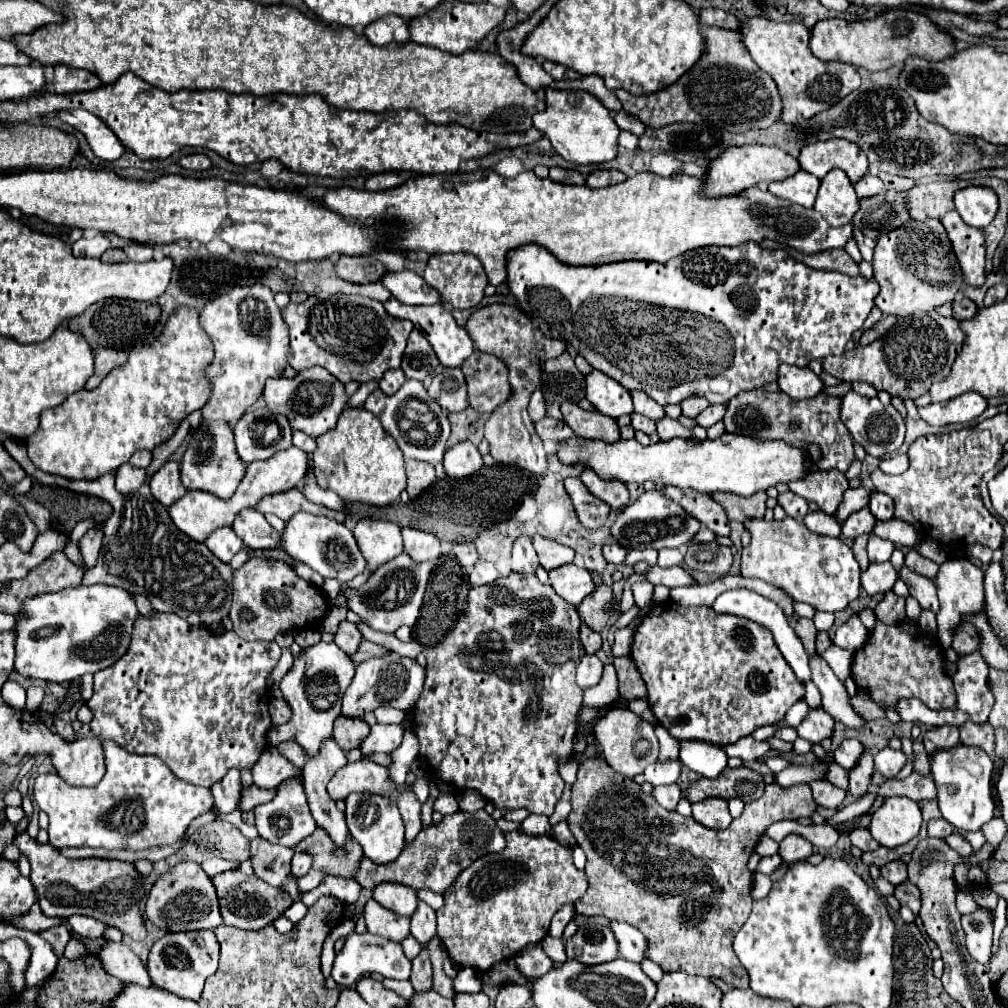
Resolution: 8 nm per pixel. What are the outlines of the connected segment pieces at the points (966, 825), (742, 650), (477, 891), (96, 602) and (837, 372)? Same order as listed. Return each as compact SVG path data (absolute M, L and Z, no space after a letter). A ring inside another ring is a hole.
M955 745L951 749L937 749L929 755L931 773L937 787L937 801L943 813L953 827L965 831L979 831L983 823L987 823L995 815L995 801L991 795L991 777L993 777L993 761L979 747Z
M671 599L647 613L633 635L631 657L647 685L647 699L657 723L675 739L697 739L715 745L735 743L755 729L777 723L787 709L803 699L805 687L775 647L771 631L735 615L719 615L711 607L683 607Z
M521 831L505 833L505 849L479 857L459 873L453 885L443 893L443 907L437 911L437 935L443 941L449 959L457 967L471 967L481 973L495 963L515 957L527 943L539 943L549 933L549 923L557 909L565 903L575 903L587 889L587 877L577 871L571 859L571 849L563 847L553 835L529 837Z
M91 585L91 587L73 587L73 589L63 589L57 593L47 593L47 595L37 595L37 597L29 597L23 601L21 611L15 615L15 627L13 631L15 635L15 671L21 673L23 677L29 679L43 679L47 683L69 683L77 677L83 677L85 673L97 673L101 669L111 667L117 659L121 659L121 655L127 651L129 647L129 639L131 639L131 625L137 617L137 607L131 599L131 595L127 591L121 591L121 587L111 587L111 585Z
M927 313L921 319L903 317L893 325L893 329L871 345L857 345L841 357L825 357L823 371L847 383L871 383L877 391L887 391L891 397L917 399L927 393L933 383L943 381L943 377L949 375L963 341L965 335L953 317L941 317L939 313Z

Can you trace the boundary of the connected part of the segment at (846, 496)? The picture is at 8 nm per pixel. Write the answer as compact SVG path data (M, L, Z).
M865 487L847 489L847 491L843 493L843 501L839 503L839 507L837 507L837 511L835 511L835 519L837 519L839 523L843 523L851 513L863 509L863 507L869 503L869 501L867 501L869 493L871 493L871 489L867 491Z

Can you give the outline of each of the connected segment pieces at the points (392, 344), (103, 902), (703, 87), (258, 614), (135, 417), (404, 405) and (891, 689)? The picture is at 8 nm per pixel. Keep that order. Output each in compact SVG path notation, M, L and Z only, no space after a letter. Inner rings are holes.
M311 295L303 303L289 303L281 315L291 337L289 365L295 371L319 365L341 383L381 381L387 369L399 369L407 337L413 331L411 321L391 317L381 301L361 295Z
M27 831L19 833L13 843L31 861L31 883L37 889L41 911L49 917L67 919L69 915L89 915L109 927L117 927L135 941L147 937L141 903L147 899L147 883L133 863L111 859L67 859L55 847L41 845Z
M705 27L703 35L707 39L707 51L699 65L695 65L679 83L655 93L633 97L627 91L617 91L617 99L623 109L637 119L641 119L647 127L663 127L675 121L687 123L713 123L731 133L743 133L749 129L769 129L773 123L781 119L783 103L779 89L769 73L759 69L759 65L751 59L743 35L731 29Z
M251 557L241 569L233 571L233 601L229 617L233 621L235 633L251 643L251 641L273 641L277 633L301 629L301 627L317 627L319 619L327 611L325 595L311 583L299 579L291 565L275 559ZM247 609L255 615L253 621L241 619L241 611Z
M177 307L161 335L151 345L133 347L125 365L115 367L97 389L77 391L69 395L59 407L41 413L41 423L33 435L25 439L29 459L45 473L61 475L67 479L99 479L111 469L127 463L135 451L153 451L171 435L175 435L181 421L191 413L207 405L211 399L211 381L205 371L213 359L213 343L209 335L199 327L199 311L193 307Z
M405 381L395 395L383 395L381 389L375 389L367 397L365 409L381 419L387 433L399 443L405 459L425 461L431 465L439 465L443 461L449 437L449 421L441 407L427 395L421 381Z
M877 621L875 631L869 635L863 649L859 649L853 657L853 679L857 685L869 689L869 695L887 707L895 707L899 699L921 699L931 709L947 709L955 705L955 691L951 679L945 675L945 655L943 647L935 637L919 635L919 639L911 639L899 625L883 625Z

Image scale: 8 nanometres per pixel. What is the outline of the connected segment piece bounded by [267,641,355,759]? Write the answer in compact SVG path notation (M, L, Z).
M319 641L317 645L307 647L305 653L293 661L289 673L281 679L281 693L287 705L291 707L293 715L287 723L271 727L267 733L267 741L271 745L279 745L283 741L297 741L303 747L307 759L315 757L323 741L331 737L333 721L341 713L339 699L343 697L343 691L349 687L353 675L355 665L351 663L349 655L343 653L337 645Z

